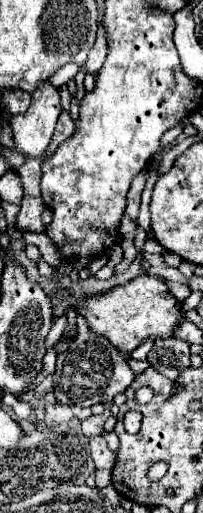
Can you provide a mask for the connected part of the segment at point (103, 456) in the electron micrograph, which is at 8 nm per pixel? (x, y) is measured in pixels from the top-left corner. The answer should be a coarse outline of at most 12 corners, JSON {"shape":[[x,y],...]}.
{"shape":[[91,436],[95,468],[113,468],[115,456],[103,436]]}

